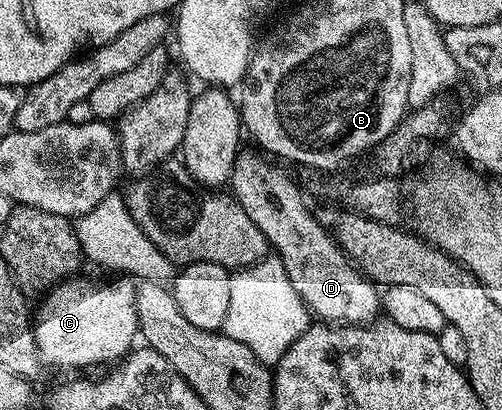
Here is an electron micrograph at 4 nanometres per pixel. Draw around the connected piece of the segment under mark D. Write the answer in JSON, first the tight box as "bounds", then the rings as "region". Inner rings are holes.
{"bounds":[231,147,383,325],"region":[[[248,147],[238,152],[233,164],[231,193],[237,204],[243,207],[243,211],[247,211],[247,219],[251,219],[251,223],[255,223],[255,227],[259,227],[259,231],[263,231],[263,235],[269,240],[272,252],[280,259],[287,271],[287,279],[291,279],[291,287],[295,287],[295,291],[303,299],[310,314],[322,322],[335,325],[367,325],[371,321],[378,320],[383,309],[382,294],[378,286],[345,256],[345,252],[337,243],[336,236],[330,230],[328,233],[313,218],[312,211],[305,206],[306,194],[302,192],[299,185],[297,190],[296,183],[280,169],[282,166],[270,160],[264,152],[256,152],[252,153]]]}

